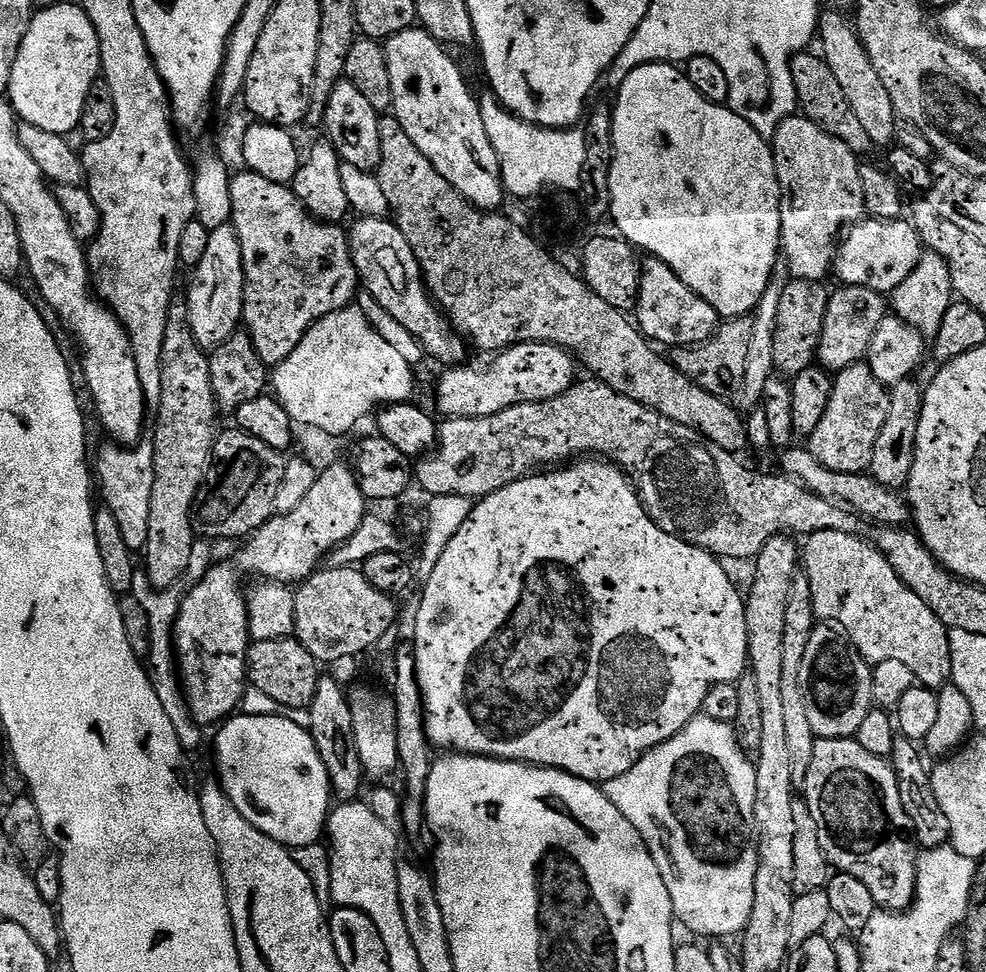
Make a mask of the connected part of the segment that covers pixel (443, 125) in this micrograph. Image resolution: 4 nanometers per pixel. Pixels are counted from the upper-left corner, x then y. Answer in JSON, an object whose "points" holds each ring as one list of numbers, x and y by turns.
{"points":[[409,30,402,34,394,34,384,44,386,62,390,66,390,86,392,87,391,111,402,130,430,158,434,170,458,190,476,208,483,212,495,212,506,200,504,183,500,177,498,154,494,154,494,146,490,146,490,138,486,138,486,130,482,126,479,99,468,89,460,68,448,57,449,49,439,44,430,33,423,30]]}

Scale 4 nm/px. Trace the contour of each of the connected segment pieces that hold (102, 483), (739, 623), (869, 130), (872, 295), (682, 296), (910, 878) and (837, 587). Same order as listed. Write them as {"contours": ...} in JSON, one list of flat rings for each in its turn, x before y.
{"contours":[[[141,439,131,450,115,442,100,452,96,464,94,460,94,480,98,485,98,496,103,507,114,514,122,539,133,554,143,553,146,542,150,538,150,494,154,494,154,446,151,439]],[[580,458,567,466,548,470,543,474,529,474,523,480,514,482,510,486,502,486,502,490,491,492,483,500,473,503,472,513,466,526,462,526,462,530,458,530,458,534,454,534,446,554,442,554,442,558,438,558,438,566,434,566,434,574,430,574,430,578,423,581,424,597,421,598,420,605,416,608,416,644,414,643,416,677,424,699,426,734,433,749,451,750,453,753,466,756,489,756,491,760,518,760,537,768,556,768,560,772,569,772,570,775,577,776,579,780,589,780,591,784,597,786,602,786,606,782,626,774,626,770,634,767,651,748,657,748,662,742,674,738,674,734,678,734,696,716,701,715,706,702,706,694,710,694,714,685,736,684,749,667,748,631,744,613,746,600,742,592,736,589,735,582,728,577,728,572,723,567,727,568,717,557,711,556,706,550,702,550,698,546,690,546,686,542,674,538,674,534,666,534,666,530,658,527,648,517,648,511,633,488,632,481,624,475,624,471,603,458]],[[821,11,818,40,824,43,822,55,826,66,830,66,830,71,838,77,850,107,854,109,854,114,858,114,866,134,870,134,870,142,877,149,891,149,896,144,898,127,894,102,890,102,890,93,886,91,886,86,882,86,882,78,878,78,878,70,874,70,874,62,870,62,870,54,864,48,853,21,849,17,847,20,840,12]],[[840,286,837,289,828,298,818,357,819,367,827,368,833,374,849,368,851,364,859,364,867,357,868,347,882,323,882,318,890,312,885,293,862,286]],[[655,258,649,259,646,267,641,271,640,297,636,300,634,320,640,329,640,333,646,339,652,341,653,345,656,346,665,344,665,349,668,350,691,348,697,344,704,344,715,334,716,329,722,323,722,317,714,310,714,306,710,306,710,302,706,302,706,298,694,294,694,290,690,290,690,286,686,286,682,282,682,278,678,278,678,274,674,274,674,270,670,270,670,266,666,266,661,260]],[[855,738,847,740,821,740,817,739,814,746,814,758,810,762,810,770,806,774,802,785,802,798,810,806,810,815,818,825,818,838,822,841,822,850,826,850,826,858,836,872,845,872,858,882,870,886,870,894,874,894,874,902,885,909,891,909,893,912,901,912,911,907,916,894,916,864,918,855,918,845,916,843,916,831,912,829,910,814,906,814,906,806,902,806,902,794,898,794,898,778,896,772,892,769,891,763,885,757,878,754,870,754,860,745]],[[834,530,814,532,803,545,802,568,808,578,817,617,841,628,869,664,875,666,878,662,890,660,906,662,906,666,914,670,917,681,928,689,939,690,951,681,949,629,945,628,938,614,934,614,934,610,930,610,930,606,926,606,926,602,922,602,922,598,918,598,898,574,894,574,894,566,886,562,875,544]]]}

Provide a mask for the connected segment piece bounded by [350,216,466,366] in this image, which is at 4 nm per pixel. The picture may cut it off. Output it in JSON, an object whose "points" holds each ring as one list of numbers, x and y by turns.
{"points":[[365,216,357,219,357,224,350,228,352,241,352,257,354,266,360,275,362,288,374,296,375,301,394,316,420,343,420,347,430,357,441,360,444,366,460,366,465,363,464,348,466,340,453,328,451,321,437,307,436,301,429,295,428,287,424,284,424,276,420,273,418,258,414,258,414,250,410,250,410,242,402,234,402,230,391,219,379,216]]}

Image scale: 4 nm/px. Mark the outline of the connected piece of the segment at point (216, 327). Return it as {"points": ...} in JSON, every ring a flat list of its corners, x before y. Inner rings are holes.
{"points":[[231,223,210,231,210,243,206,255,194,270,196,281,188,288,188,313,194,338,201,348,211,350,237,335,244,318,244,262,238,234]]}

